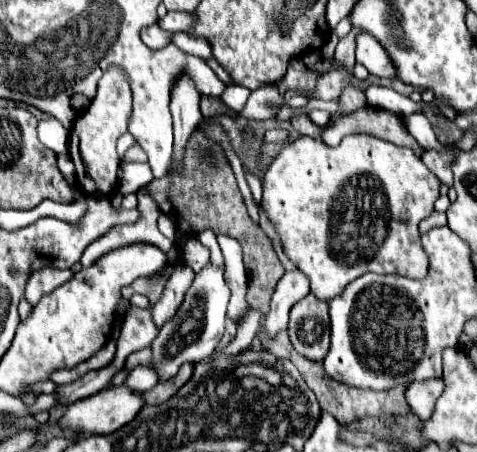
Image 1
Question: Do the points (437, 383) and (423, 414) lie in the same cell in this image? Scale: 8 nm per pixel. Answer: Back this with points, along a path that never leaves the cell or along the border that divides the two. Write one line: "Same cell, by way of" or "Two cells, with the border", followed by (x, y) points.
Same cell, by way of (423, 394)

